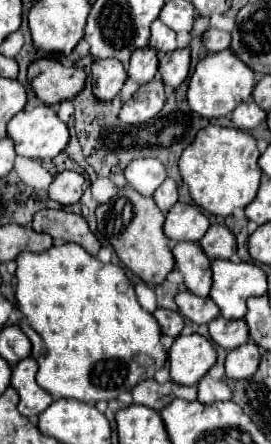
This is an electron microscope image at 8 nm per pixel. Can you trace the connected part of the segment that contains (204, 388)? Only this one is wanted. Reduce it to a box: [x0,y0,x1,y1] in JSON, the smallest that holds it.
[197,375,231,403]

